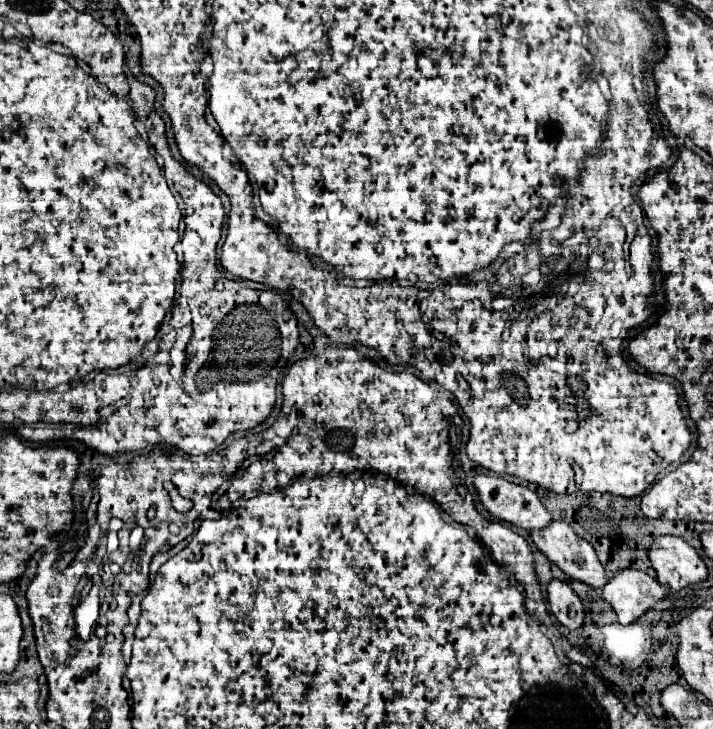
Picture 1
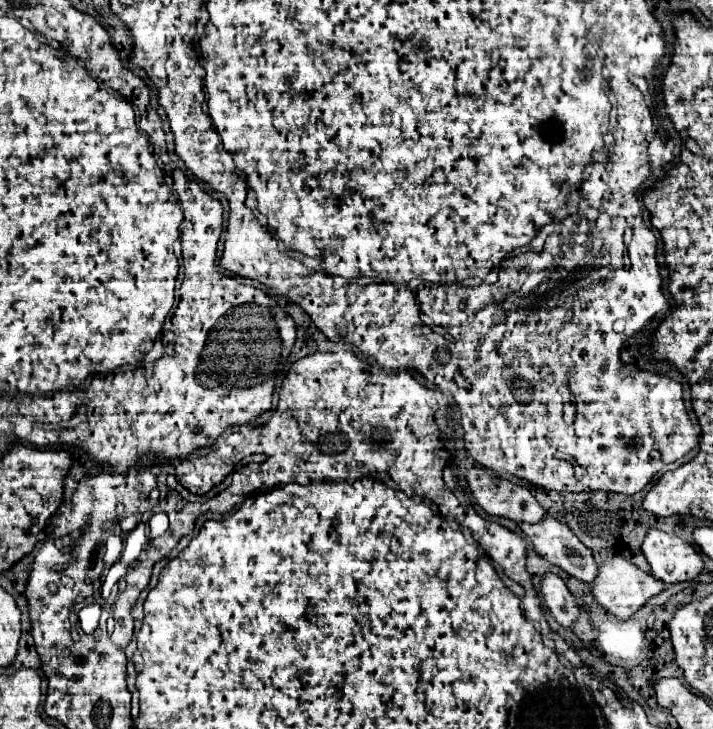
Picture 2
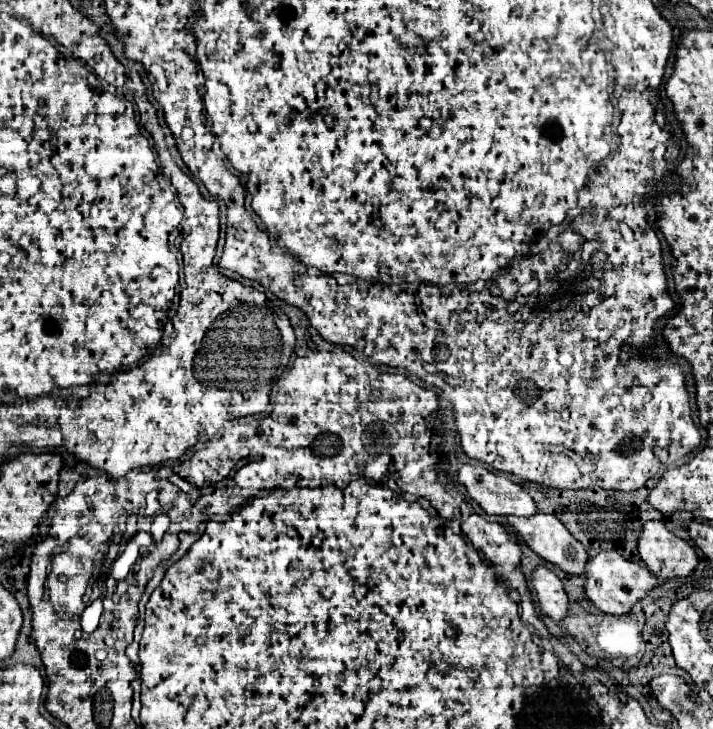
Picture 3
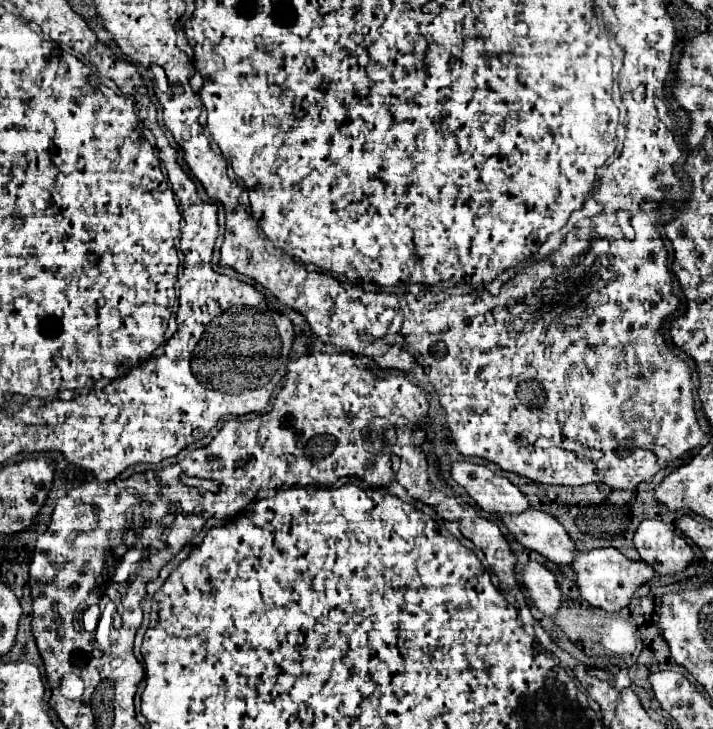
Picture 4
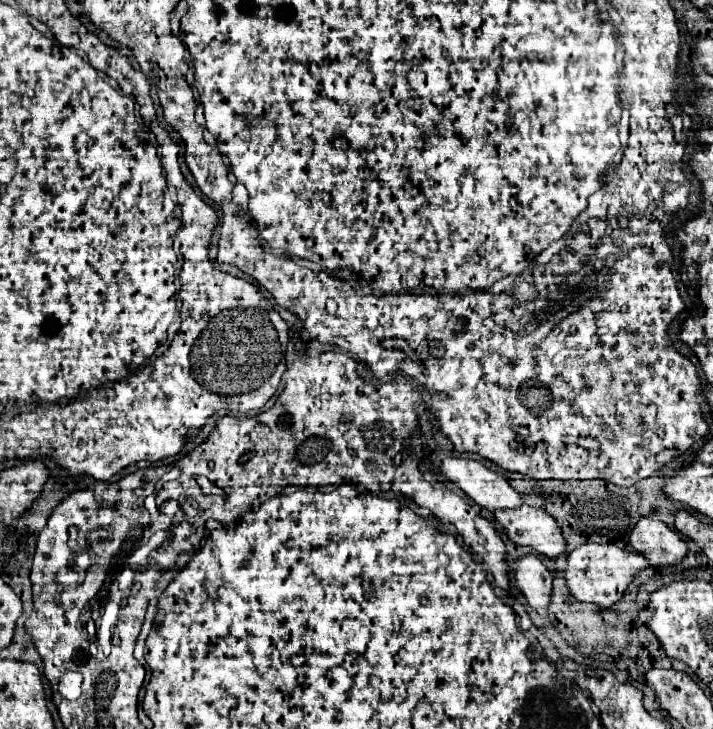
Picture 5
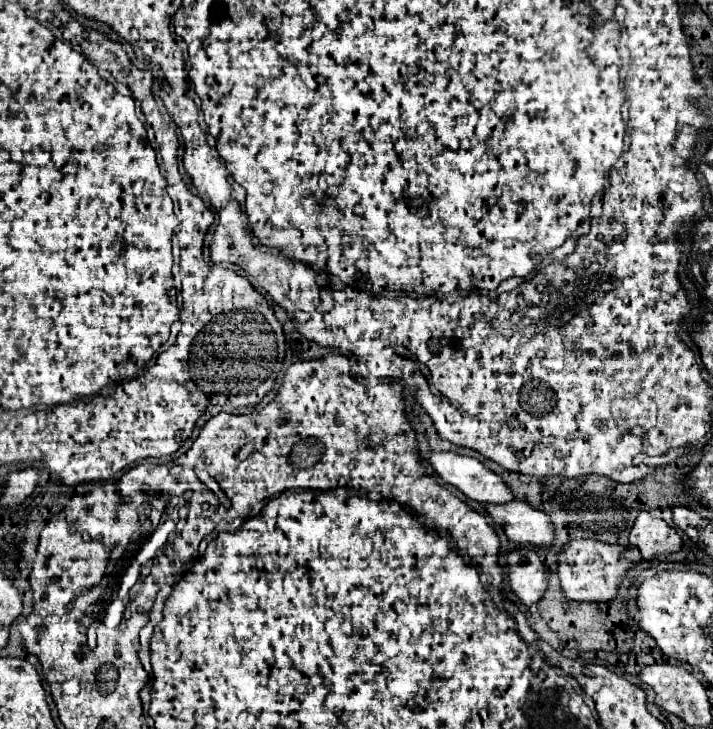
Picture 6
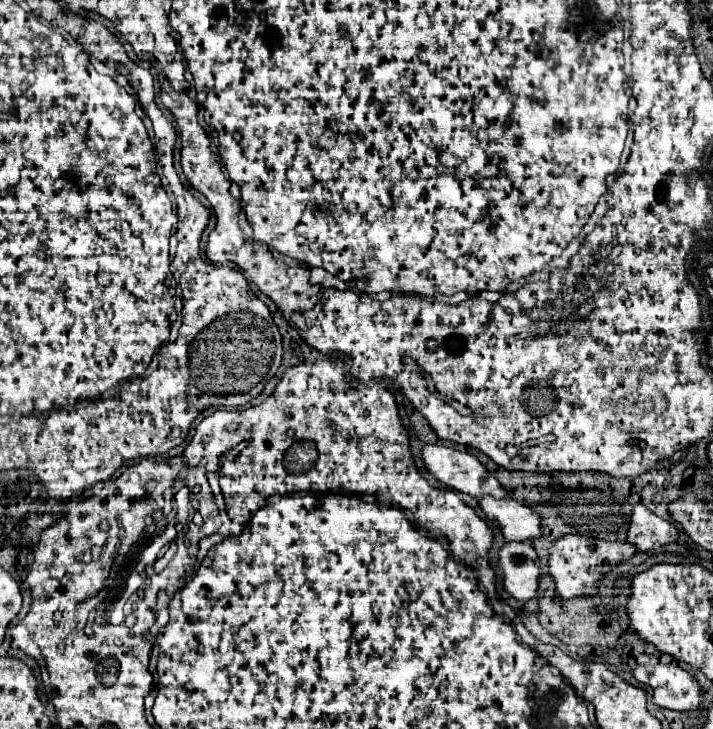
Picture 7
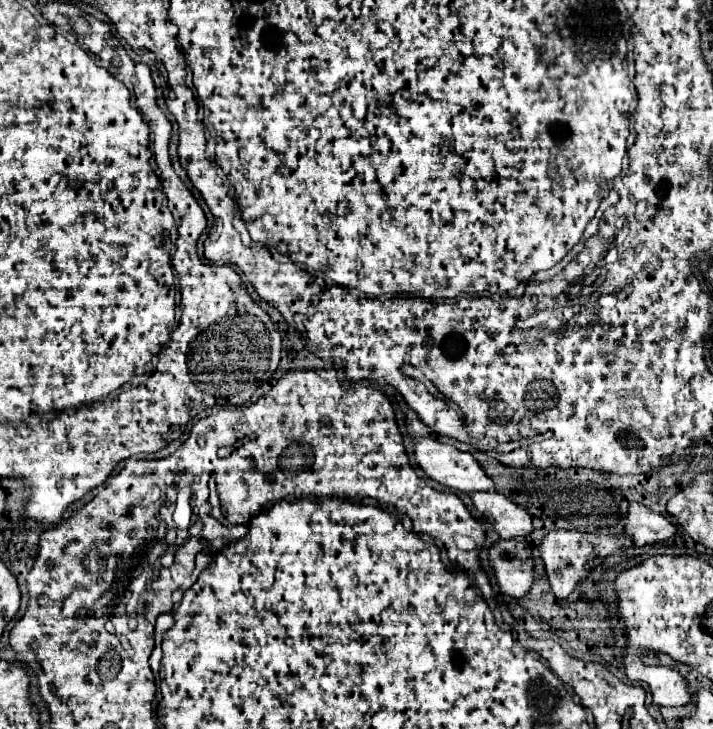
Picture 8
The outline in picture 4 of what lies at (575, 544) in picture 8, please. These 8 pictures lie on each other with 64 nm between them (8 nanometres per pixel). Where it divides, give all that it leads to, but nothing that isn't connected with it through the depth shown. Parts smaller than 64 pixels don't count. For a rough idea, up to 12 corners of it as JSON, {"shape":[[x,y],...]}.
{"shape":[[616,548],[578,552],[580,598],[606,612],[628,606],[654,576]]}

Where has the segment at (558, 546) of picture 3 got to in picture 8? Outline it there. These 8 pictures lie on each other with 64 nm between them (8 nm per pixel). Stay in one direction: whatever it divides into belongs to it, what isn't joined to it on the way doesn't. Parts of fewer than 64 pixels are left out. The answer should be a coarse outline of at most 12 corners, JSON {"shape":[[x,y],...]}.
{"shape":[[470,492],[500,538],[532,532],[530,514],[498,492]]}

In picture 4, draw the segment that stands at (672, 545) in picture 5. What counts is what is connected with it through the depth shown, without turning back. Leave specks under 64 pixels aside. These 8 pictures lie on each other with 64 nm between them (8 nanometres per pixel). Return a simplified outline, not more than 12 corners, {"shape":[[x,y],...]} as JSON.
{"shape":[[642,520],[634,546],[656,574],[694,560],[690,544],[660,520]]}

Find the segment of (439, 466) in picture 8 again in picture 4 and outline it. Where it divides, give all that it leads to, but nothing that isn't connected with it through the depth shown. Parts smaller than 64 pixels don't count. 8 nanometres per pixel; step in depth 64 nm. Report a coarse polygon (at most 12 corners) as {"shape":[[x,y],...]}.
{"shape":[[452,462],[452,478],[486,512],[524,512],[526,496],[504,476]]}

